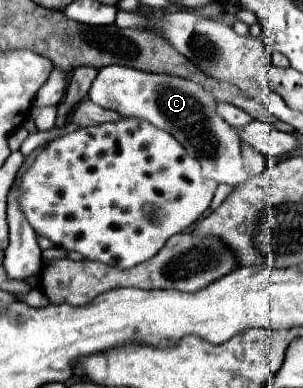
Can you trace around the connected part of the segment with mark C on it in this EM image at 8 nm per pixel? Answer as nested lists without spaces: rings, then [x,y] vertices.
[[[109,65],[99,69],[89,89],[89,99],[103,109],[119,111],[125,117],[147,119],[155,127],[171,133],[187,149],[187,153],[201,163],[205,177],[213,179],[215,183],[239,187],[251,179],[243,163],[241,141],[235,135],[235,129],[229,123],[223,123],[219,115],[215,115],[215,99],[193,81]]]

